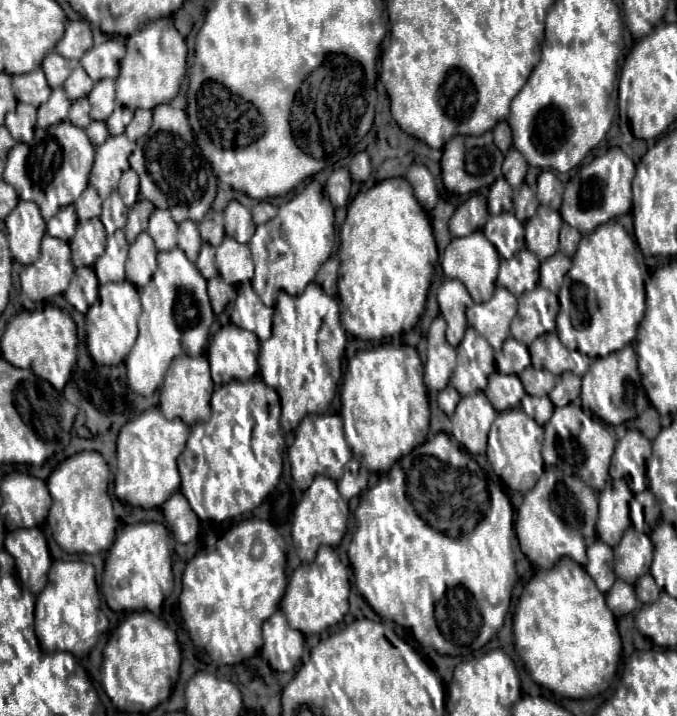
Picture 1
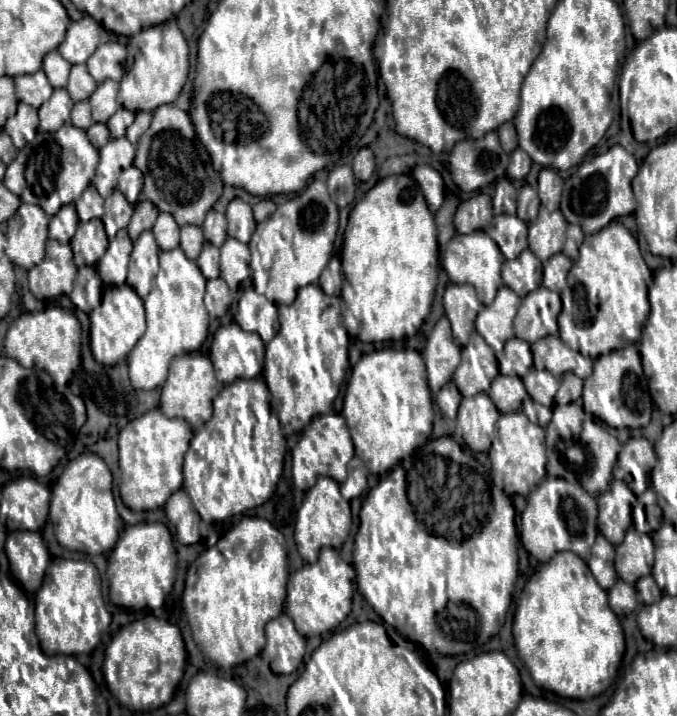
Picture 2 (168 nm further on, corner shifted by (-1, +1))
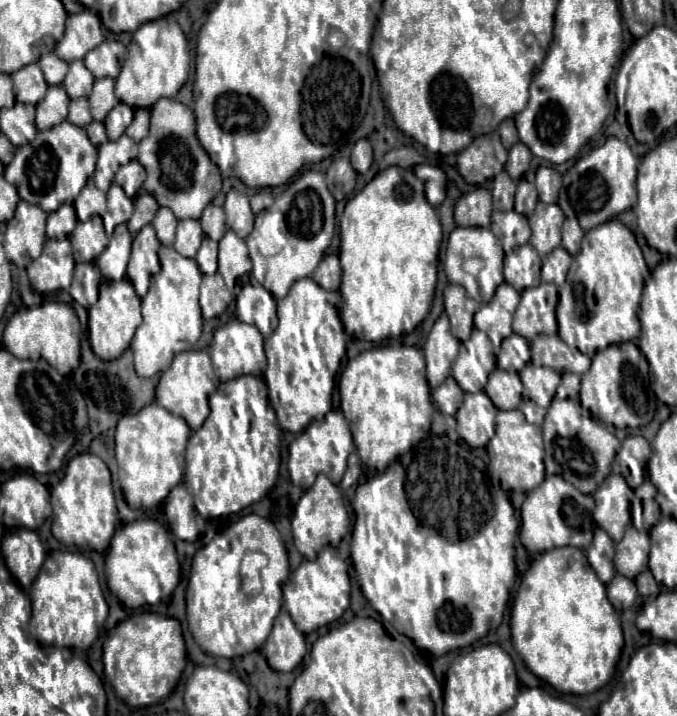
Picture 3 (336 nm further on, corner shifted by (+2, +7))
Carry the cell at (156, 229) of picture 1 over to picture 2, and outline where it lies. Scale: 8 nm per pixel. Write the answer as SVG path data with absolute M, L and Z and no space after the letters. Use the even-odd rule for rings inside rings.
M158 214L158 220L152 228L154 238L162 250L174 250L180 244L180 226L170 218L170 214Z

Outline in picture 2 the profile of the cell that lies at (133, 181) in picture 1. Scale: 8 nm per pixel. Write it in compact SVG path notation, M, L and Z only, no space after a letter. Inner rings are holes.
M136 166L126 168L126 170L120 174L118 190L122 190L122 194L126 196L126 200L128 200L130 204L136 204L140 192L142 192L142 172L140 172Z

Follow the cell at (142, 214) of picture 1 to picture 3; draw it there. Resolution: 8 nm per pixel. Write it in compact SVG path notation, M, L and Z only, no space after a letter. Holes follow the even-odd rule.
M141 192L139 196L135 196L133 202L135 202L135 212L133 212L133 216L129 218L129 222L127 222L127 228L129 228L131 234L135 234L135 232L139 232L143 226L147 226L147 224L155 218L155 214L157 214L157 210L159 210L157 200L155 200L151 194L147 194L147 192Z

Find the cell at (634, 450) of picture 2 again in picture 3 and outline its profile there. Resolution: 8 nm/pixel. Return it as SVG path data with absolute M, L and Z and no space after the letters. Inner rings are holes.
M629 436L623 440L623 446L615 456L613 472L621 474L631 488L637 488L645 480L649 456L651 456L649 442L643 436Z

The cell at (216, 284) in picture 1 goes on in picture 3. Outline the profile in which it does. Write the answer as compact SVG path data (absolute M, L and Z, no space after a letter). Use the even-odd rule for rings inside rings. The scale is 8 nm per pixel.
M219 272L211 274L211 276L203 276L199 304L201 304L201 312L203 312L205 320L221 316L227 310L231 300L233 300L233 294L225 286L223 276L219 276Z

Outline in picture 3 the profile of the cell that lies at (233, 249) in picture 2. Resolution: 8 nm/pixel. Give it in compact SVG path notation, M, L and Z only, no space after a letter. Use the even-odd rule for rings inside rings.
M227 230L225 236L219 240L219 272L231 290L235 288L237 278L251 272L251 258L247 244L231 230Z

